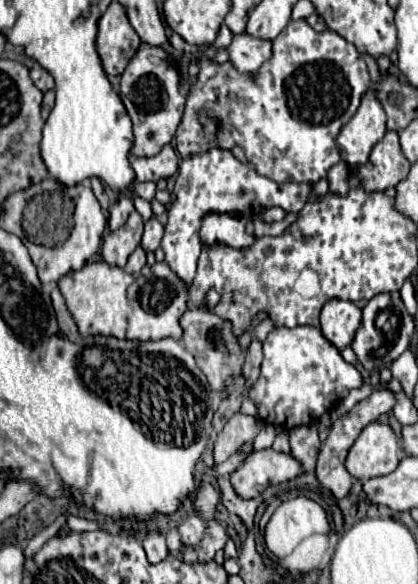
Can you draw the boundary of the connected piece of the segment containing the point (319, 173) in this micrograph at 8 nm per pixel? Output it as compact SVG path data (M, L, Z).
M291 20L273 40L273 56L253 74L237 72L231 62L215 64L209 58L199 58L197 64L199 74L189 88L185 114L175 134L177 152L181 158L189 158L211 148L241 146L249 164L273 182L315 184L325 178L329 168L341 160L335 138L357 112L363 94L371 86L367 64L357 48L333 30L315 32L307 20Z

